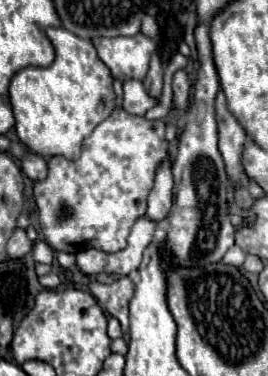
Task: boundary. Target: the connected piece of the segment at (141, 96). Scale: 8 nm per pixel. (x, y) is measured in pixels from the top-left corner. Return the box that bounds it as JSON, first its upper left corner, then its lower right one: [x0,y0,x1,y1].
[122,80,156,116]

